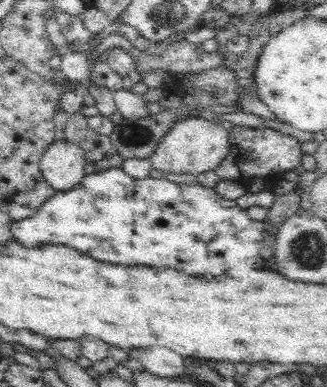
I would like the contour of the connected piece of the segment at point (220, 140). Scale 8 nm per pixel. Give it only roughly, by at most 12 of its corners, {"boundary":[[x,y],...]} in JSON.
{"boundary":[[205,118],[175,122],[151,168],[199,175],[227,153],[227,130]]}

